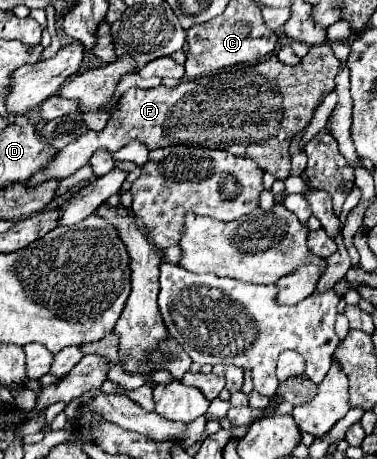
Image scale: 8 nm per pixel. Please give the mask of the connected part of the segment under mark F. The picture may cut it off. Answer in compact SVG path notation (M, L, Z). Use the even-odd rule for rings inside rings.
M323 42L311 46L299 66L287 66L273 54L251 66L235 66L213 76L179 82L175 88L131 88L121 96L113 118L101 132L85 132L79 136L57 154L47 170L37 172L27 184L33 186L49 178L67 178L85 166L95 150L105 148L115 152L133 140L139 140L149 150L173 144L221 148L235 156L251 158L261 170L273 174L277 180L285 180L291 170L289 144L311 122L319 100L333 92L339 70L341 62L335 58L331 44Z

